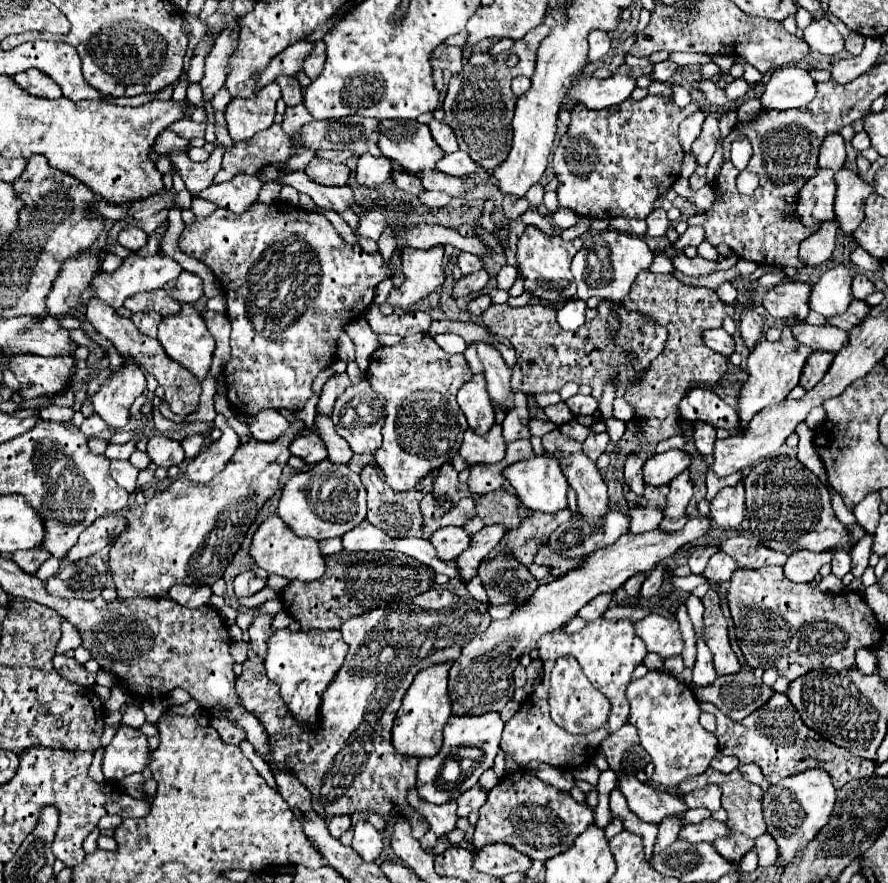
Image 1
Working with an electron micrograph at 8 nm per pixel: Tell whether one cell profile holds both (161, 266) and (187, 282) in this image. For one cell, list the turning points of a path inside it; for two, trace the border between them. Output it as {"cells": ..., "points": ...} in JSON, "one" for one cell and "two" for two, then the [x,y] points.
{"cells":"two","points":[[164,288],[164,285],[172,283],[173,280],[176,280],[180,276],[180,273],[182,273],[183,271]]}

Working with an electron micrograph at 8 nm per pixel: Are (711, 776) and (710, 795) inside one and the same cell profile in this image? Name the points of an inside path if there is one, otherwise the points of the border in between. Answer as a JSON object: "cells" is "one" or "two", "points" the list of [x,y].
{"cells":"two","points":[[684,794],[696,789],[703,789],[706,785],[709,784],[716,784],[722,790],[721,808]]}

